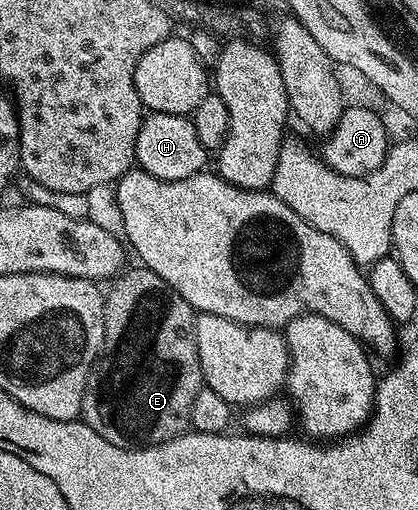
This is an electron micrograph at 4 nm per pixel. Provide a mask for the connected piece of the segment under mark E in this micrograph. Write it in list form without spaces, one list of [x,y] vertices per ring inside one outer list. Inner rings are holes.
[[[145,266],[127,267],[109,285],[104,296],[104,342],[100,359],[86,386],[82,403],[81,419],[89,428],[96,430],[100,438],[121,448],[151,448],[172,438],[181,436],[190,428],[192,402],[204,386],[200,354],[196,350],[196,322],[194,308]]]

